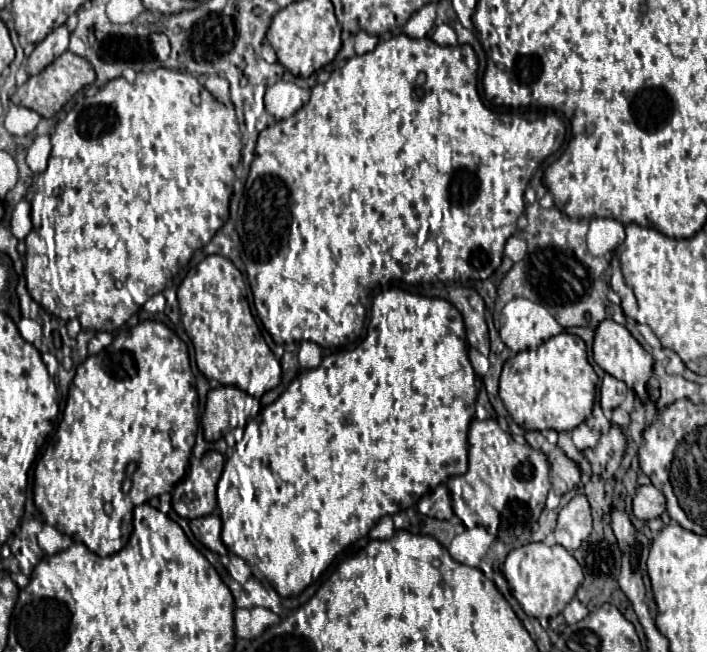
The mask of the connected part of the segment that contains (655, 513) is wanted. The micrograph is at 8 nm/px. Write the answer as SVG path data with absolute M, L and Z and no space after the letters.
M640 486L636 498L632 500L632 512L640 520L658 518L666 510L666 498L656 486Z

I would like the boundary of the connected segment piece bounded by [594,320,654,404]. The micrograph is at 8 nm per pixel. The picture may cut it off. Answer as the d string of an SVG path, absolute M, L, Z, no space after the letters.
M604 320L596 328L594 360L604 372L608 372L610 376L622 380L642 400L642 404L648 402L648 398L650 398L648 380L652 378L652 372L654 372L654 356L648 350L644 350L624 326L620 326L620 324L612 322L612 320Z

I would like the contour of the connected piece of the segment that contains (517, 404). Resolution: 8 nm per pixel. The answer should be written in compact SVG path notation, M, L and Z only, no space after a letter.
M562 332L536 350L518 352L510 358L500 376L498 395L506 410L524 430L574 430L594 406L598 376L586 358L586 344L576 334Z

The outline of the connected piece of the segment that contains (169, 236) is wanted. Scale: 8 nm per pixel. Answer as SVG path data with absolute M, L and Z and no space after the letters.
M158 68L158 70L154 70L154 72L140 72L138 76L136 76L136 82L134 84L130 84L128 80L124 80L122 76L120 78L114 78L114 80L110 80L108 84L106 84L106 88L102 88L94 98L86 98L82 104L76 104L76 108L74 110L70 110L68 114L66 114L66 118L64 120L60 120L58 122L58 126L56 126L56 130L54 130L54 134L52 134L52 152L50 152L50 160L48 160L48 168L46 168L46 172L41 175L42 177L42 190L38 190L36 192L36 196L33 196L31 200L31 218L32 218L32 232L26 236L24 242L26 246L26 251L24 254L24 276L26 279L26 287L28 292L30 292L30 296L40 304L40 306L44 306L44 310L46 312L50 312L52 316L56 318L60 318L64 321L69 321L72 319L80 320L81 327L86 330L96 330L96 332L112 332L112 330L116 330L116 328L120 328L134 312L136 312L136 306L138 308L142 308L142 304L150 298L150 296L154 296L154 294L160 294L162 290L164 290L164 286L166 286L166 282L182 268L182 266L186 266L188 264L188 260L190 260L190 256L194 254L194 250L198 250L198 248L202 248L202 246L206 246L210 240L212 240L212 236L218 232L218 228L222 228L222 224L224 224L224 220L228 220L228 204L230 204L230 196L232 196L232 182L235 179L235 169L240 164L240 159L242 158L242 132L240 132L240 128L238 128L238 120L235 113L234 108L232 110L228 108L228 106L222 104L218 100L216 100L212 94L210 94L203 86L200 85L197 78L186 73L186 72L176 72L174 70L168 70L168 68Z

